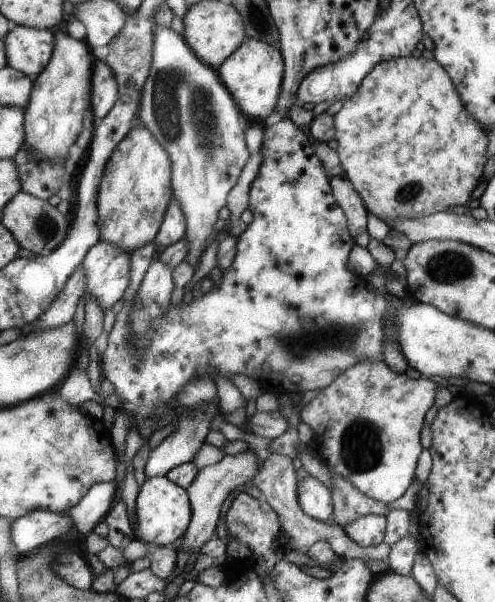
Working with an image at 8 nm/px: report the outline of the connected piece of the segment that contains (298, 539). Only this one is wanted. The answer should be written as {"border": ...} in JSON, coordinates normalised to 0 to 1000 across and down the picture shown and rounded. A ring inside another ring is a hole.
{"border":[[[547,752],[535,766],[525,769],[521,782],[507,796],[507,802],[527,817],[527,827],[535,829],[541,842],[560,852],[570,877],[568,884],[582,897],[586,909],[594,910],[596,915],[612,915],[632,902],[655,897],[677,922],[693,932],[713,929],[778,932],[784,927],[786,905],[776,899],[764,905],[733,910],[709,900],[709,895],[695,885],[689,874],[648,869],[612,852],[600,834],[602,799],[596,792],[588,762]]]}

